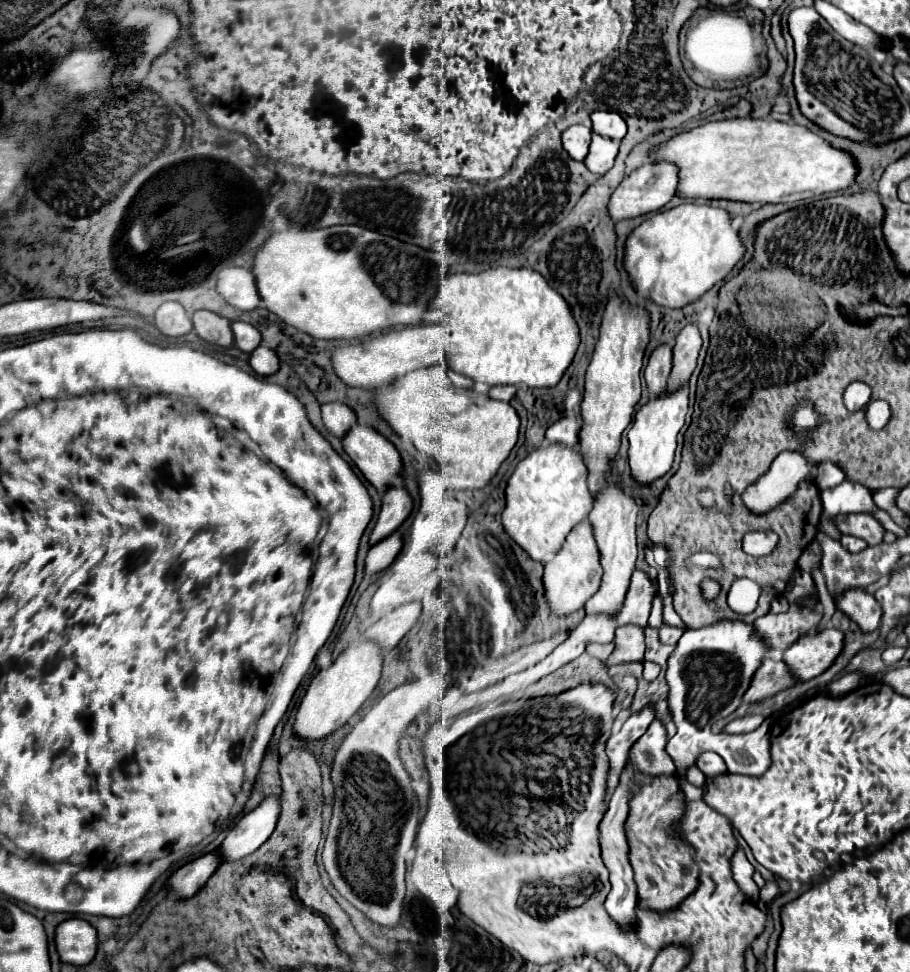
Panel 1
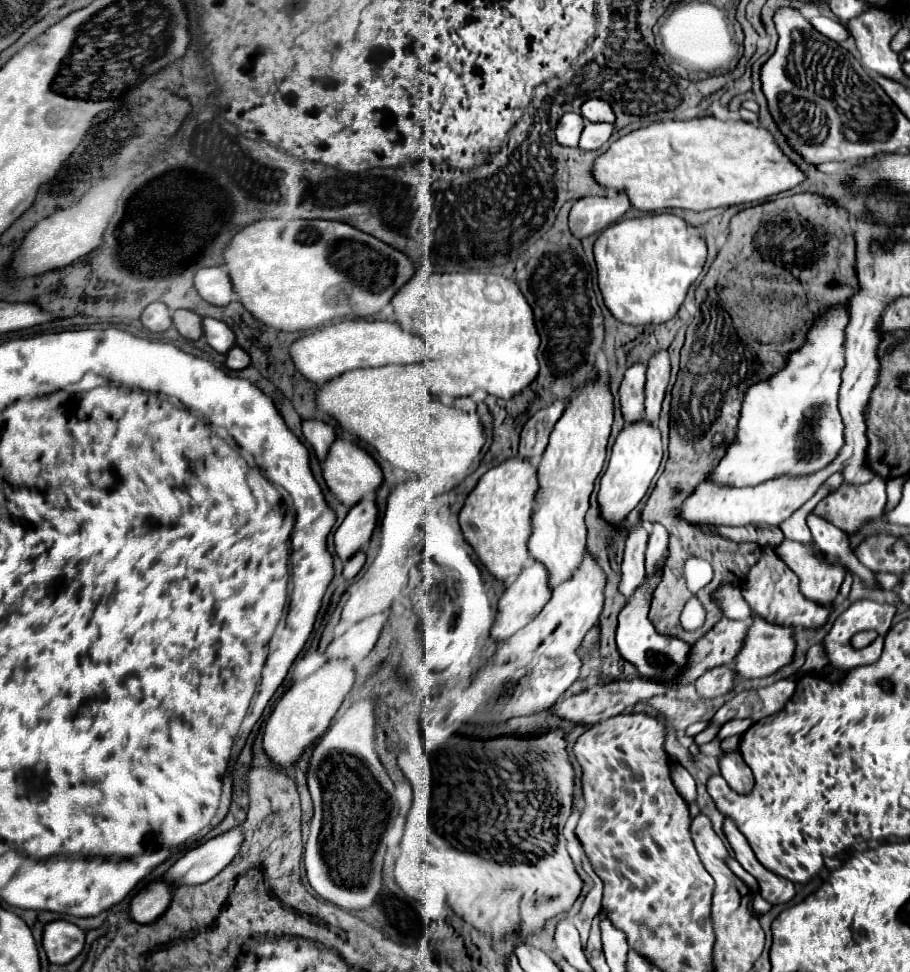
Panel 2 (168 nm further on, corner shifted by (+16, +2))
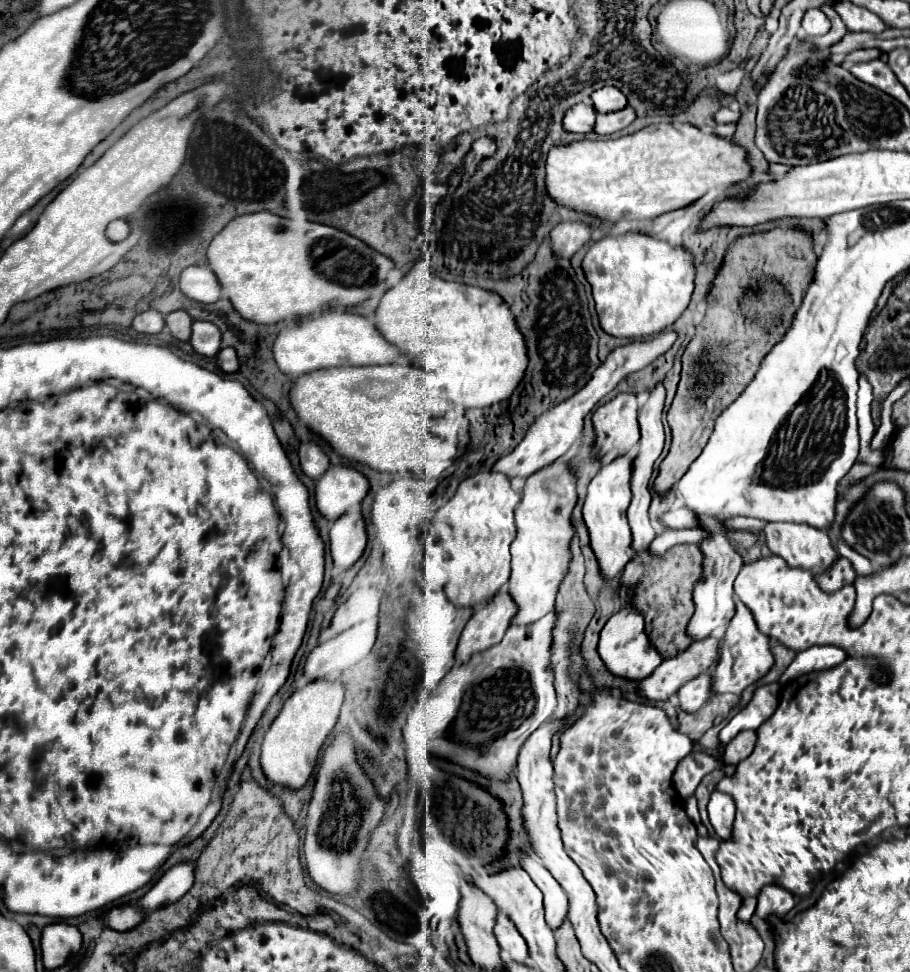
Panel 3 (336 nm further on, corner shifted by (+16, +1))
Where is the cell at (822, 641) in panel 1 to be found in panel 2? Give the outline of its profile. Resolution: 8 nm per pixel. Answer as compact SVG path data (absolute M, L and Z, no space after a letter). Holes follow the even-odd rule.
M764 619L754 621L748 629L744 649L736 659L736 671L748 679L774 675L794 661L796 645L794 627L782 627Z

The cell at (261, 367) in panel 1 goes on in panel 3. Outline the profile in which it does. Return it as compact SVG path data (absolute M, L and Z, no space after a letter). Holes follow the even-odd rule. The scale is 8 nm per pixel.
M222 348L216 356L218 360L218 368L222 372L236 372L238 370L238 356L236 356L236 350L234 348Z

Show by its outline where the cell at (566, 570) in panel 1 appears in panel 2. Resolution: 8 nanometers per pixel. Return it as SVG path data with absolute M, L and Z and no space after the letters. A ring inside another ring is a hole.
M532 561L528 567L524 567L524 571L518 575L518 579L514 583L510 583L506 587L506 593L500 599L500 607L498 607L498 617L494 621L492 627L492 637L496 639L506 639L510 635L514 635L516 631L520 631L522 627L526 627L542 609L544 605L552 599L552 587L550 587L550 575L548 569L544 567L544 563L540 561Z

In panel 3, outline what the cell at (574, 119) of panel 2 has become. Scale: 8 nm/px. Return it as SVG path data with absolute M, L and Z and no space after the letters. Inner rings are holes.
M576 104L564 116L564 128L568 132L586 134L586 132L594 130L594 124L596 124L596 110L594 110L594 106Z

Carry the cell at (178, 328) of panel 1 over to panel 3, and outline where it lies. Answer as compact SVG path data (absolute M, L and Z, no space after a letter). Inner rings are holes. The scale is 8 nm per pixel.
M148 310L148 312L142 312L134 318L132 322L132 328L140 334L158 334L162 328L164 328L164 316L156 310Z

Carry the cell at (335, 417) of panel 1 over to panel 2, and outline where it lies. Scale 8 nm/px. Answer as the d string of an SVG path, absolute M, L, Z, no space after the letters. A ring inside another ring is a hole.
M306 419L306 421L302 421L302 433L304 433L306 441L314 447L318 459L324 461L332 441L336 439L334 427L324 421L318 421L318 419Z

